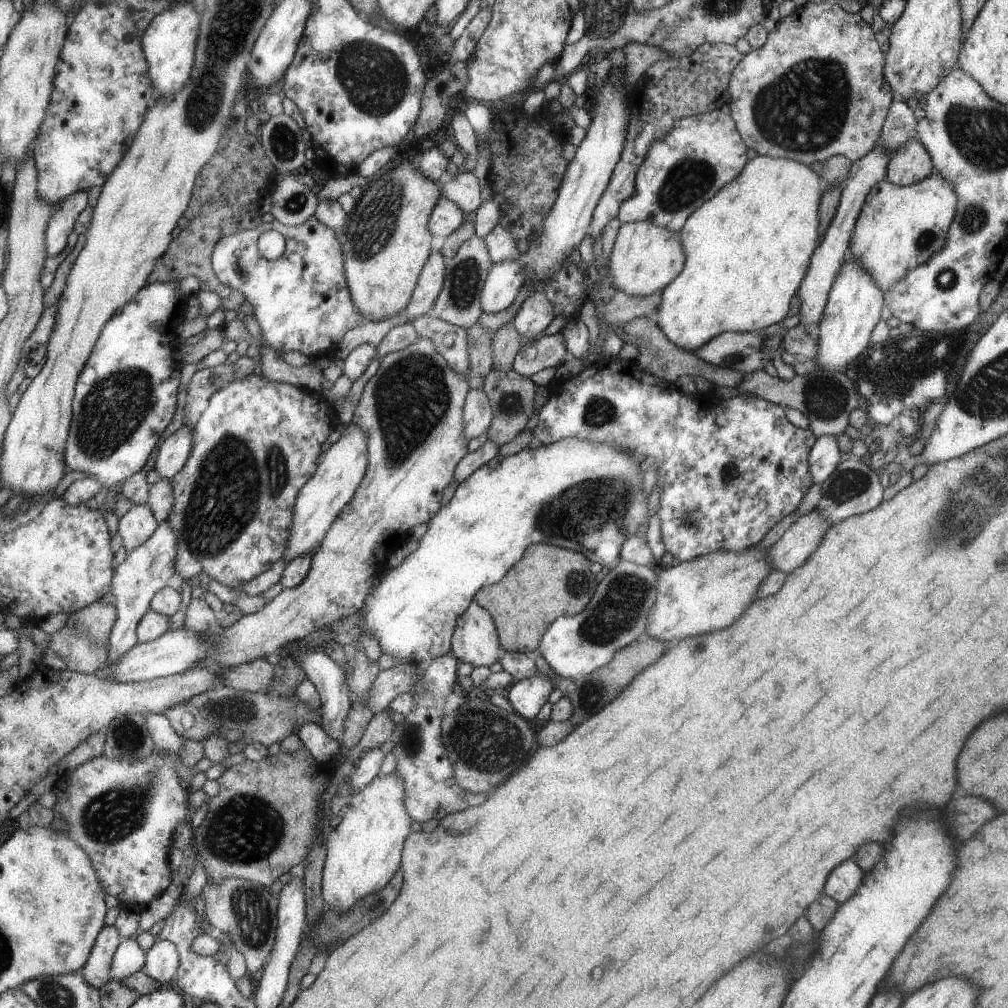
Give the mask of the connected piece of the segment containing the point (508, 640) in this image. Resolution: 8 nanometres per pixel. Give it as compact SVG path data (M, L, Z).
M534 543L501 581L483 585L475 593L474 601L494 618L502 651L525 653L534 650L555 618L582 612L598 586L587 568L587 559L586 555L572 550Z

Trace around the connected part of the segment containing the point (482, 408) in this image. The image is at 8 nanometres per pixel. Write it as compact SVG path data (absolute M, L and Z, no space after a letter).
M469 390L462 410L463 433L466 439L469 441L485 433L489 428L491 417L491 406L483 390Z

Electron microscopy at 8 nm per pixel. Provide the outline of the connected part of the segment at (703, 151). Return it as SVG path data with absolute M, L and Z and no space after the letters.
M719 109L673 120L667 134L647 145L647 154L635 172L633 190L618 208L619 222L647 220L677 234L698 206L734 180L746 166L746 143L733 121Z

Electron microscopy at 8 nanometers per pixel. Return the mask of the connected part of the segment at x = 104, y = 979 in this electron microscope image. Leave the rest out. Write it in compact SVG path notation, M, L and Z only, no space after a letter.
M116 925L106 926L95 941L87 964L82 968L85 980L100 989L112 980L111 966L120 944L125 938L119 934Z

